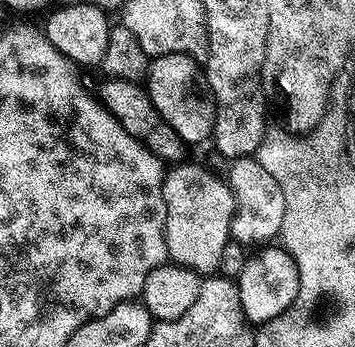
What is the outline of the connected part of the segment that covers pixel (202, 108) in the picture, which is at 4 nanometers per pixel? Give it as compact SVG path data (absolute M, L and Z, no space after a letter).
M185 54L156 55L150 61L149 69L143 79L143 86L154 109L157 110L162 120L177 133L182 142L186 144L208 143L213 132L213 112L199 85L199 70L198 67L196 70L193 62L194 59Z

